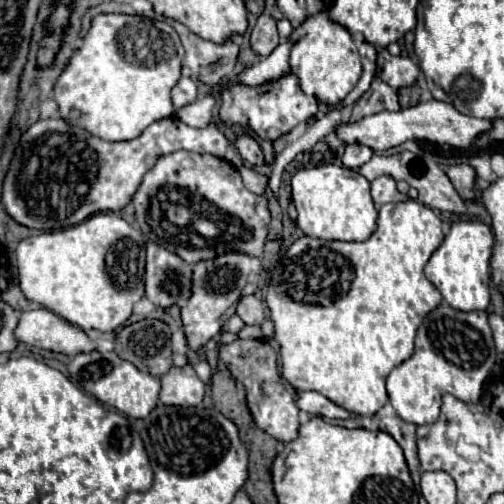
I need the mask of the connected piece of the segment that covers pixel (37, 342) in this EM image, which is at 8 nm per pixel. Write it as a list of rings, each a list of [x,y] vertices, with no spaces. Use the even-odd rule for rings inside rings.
[[[48,309],[22,311],[14,335],[22,343],[64,353],[68,357],[96,349],[96,343],[82,329],[70,325]]]

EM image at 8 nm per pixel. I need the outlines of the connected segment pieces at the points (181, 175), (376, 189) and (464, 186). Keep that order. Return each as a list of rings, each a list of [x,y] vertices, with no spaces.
[[[176,151],[160,157],[144,175],[142,185],[132,197],[132,205],[142,233],[190,265],[230,249],[254,257],[264,253],[270,225],[266,197],[250,193],[238,169],[214,155]]]
[[[378,177],[372,181],[372,199],[376,207],[380,207],[390,201],[406,201],[408,197],[396,189],[396,181],[392,177]]]
[[[454,165],[454,167],[446,167],[446,175],[450,177],[450,181],[454,183],[456,191],[460,193],[462,199],[472,199],[474,197],[474,181],[476,181],[476,173],[470,165]]]

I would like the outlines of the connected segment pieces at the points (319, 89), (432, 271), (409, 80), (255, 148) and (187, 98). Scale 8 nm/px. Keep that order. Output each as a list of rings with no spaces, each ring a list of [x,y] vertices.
[[[316,13],[308,17],[298,29],[294,29],[290,39],[294,41],[290,69],[294,75],[298,75],[302,91],[306,95],[314,95],[326,105],[342,103],[344,97],[356,87],[362,73],[358,47],[354,45],[350,33],[342,25],[330,21],[326,13]]]
[[[454,221],[442,245],[432,253],[424,275],[434,283],[442,297],[458,311],[484,311],[490,303],[490,255],[494,235],[482,221]]]
[[[378,49],[376,59],[376,75],[388,83],[392,89],[400,89],[406,85],[412,85],[418,79],[420,69],[416,63],[412,63],[410,57],[394,57],[386,49]]]
[[[240,133],[236,139],[234,139],[234,147],[238,149],[240,157],[244,161],[248,161],[250,165],[264,165],[264,153],[260,149],[260,145],[256,143],[256,139],[248,133]]]
[[[182,77],[172,89],[172,103],[176,109],[192,103],[196,99],[196,83],[190,77]]]

